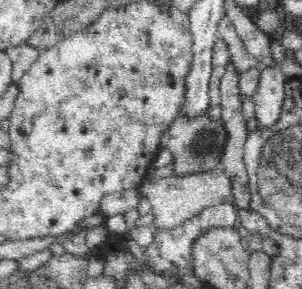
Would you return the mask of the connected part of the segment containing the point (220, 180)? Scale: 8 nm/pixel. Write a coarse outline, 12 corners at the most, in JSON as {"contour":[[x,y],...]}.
{"contour":[[219,168],[144,176],[158,225],[231,201]]}

